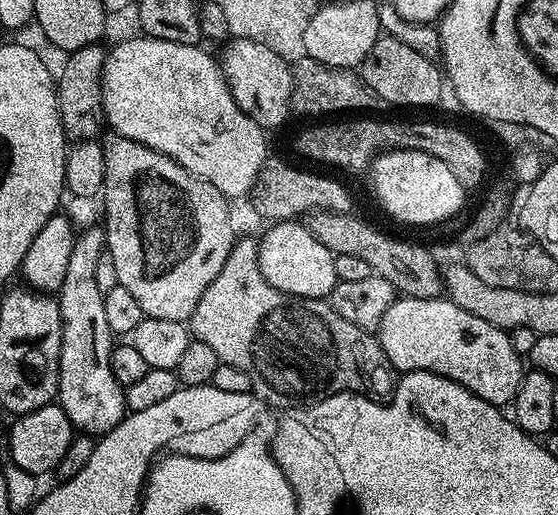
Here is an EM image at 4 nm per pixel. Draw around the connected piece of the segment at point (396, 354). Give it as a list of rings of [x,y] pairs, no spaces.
[[[447,298],[394,299],[387,314],[383,314],[379,339],[398,373],[439,374],[498,406],[512,405],[521,385],[523,357],[515,354],[509,332],[491,326],[491,322],[483,322],[483,318],[475,318],[475,314],[467,314],[463,306],[455,306]]]

